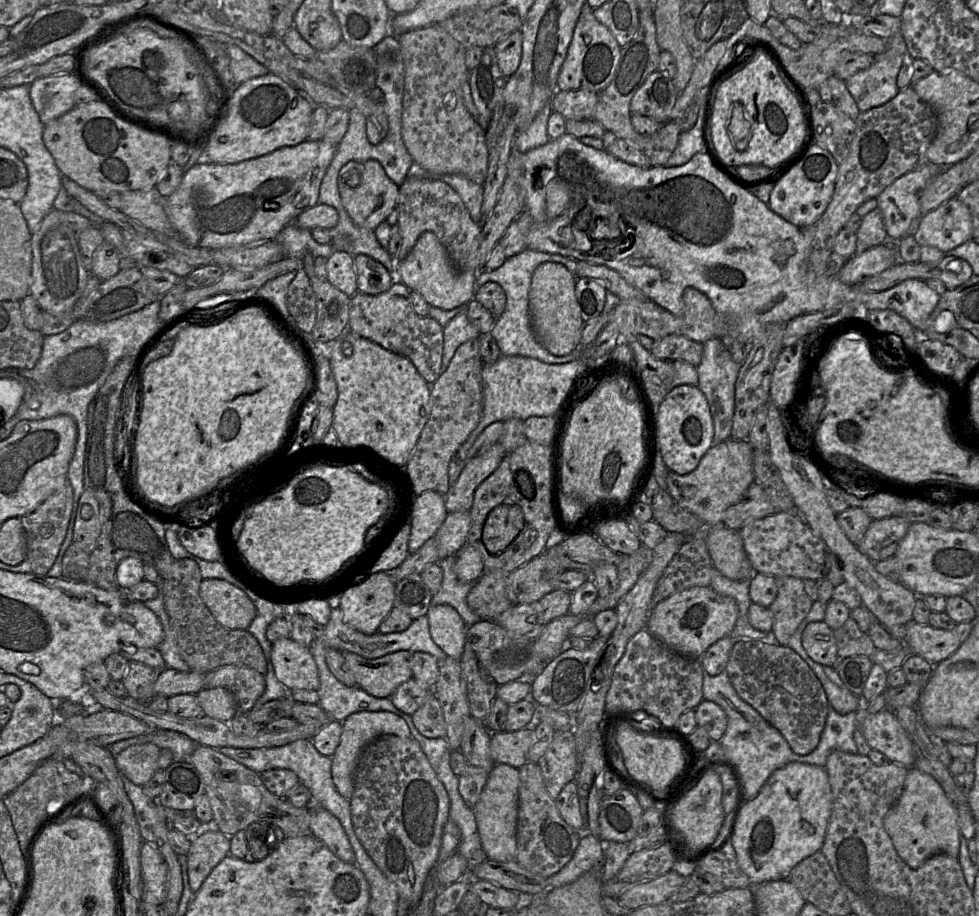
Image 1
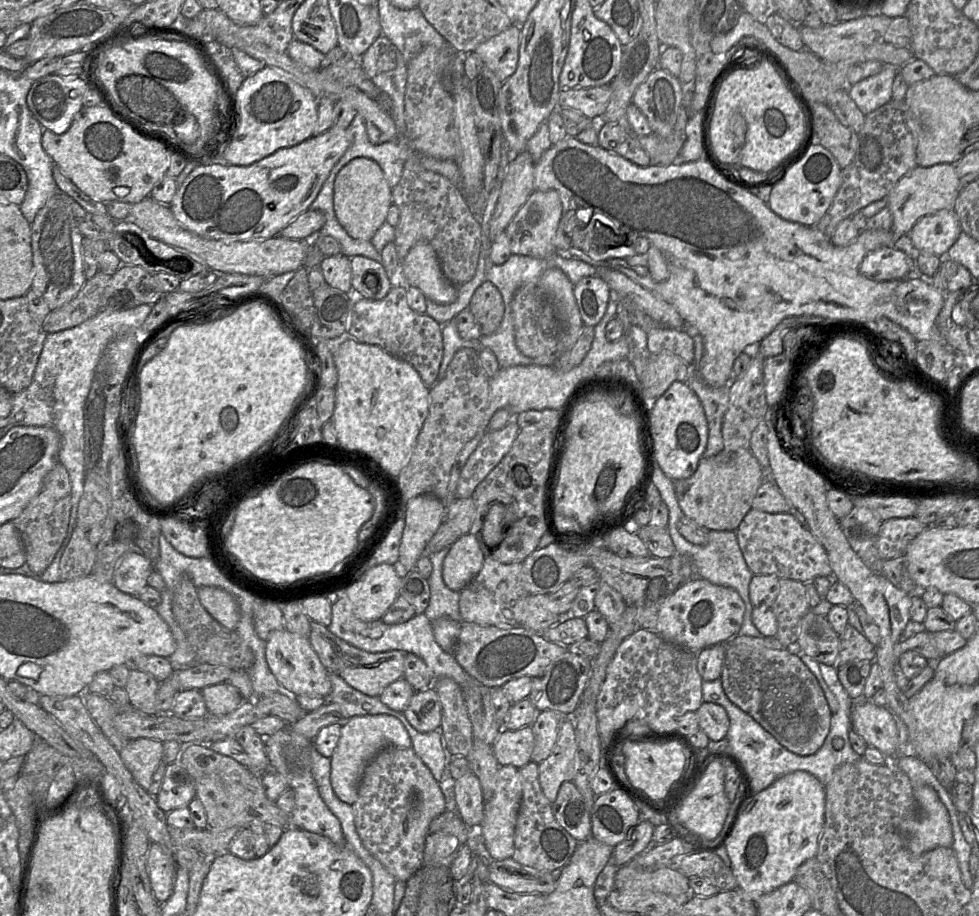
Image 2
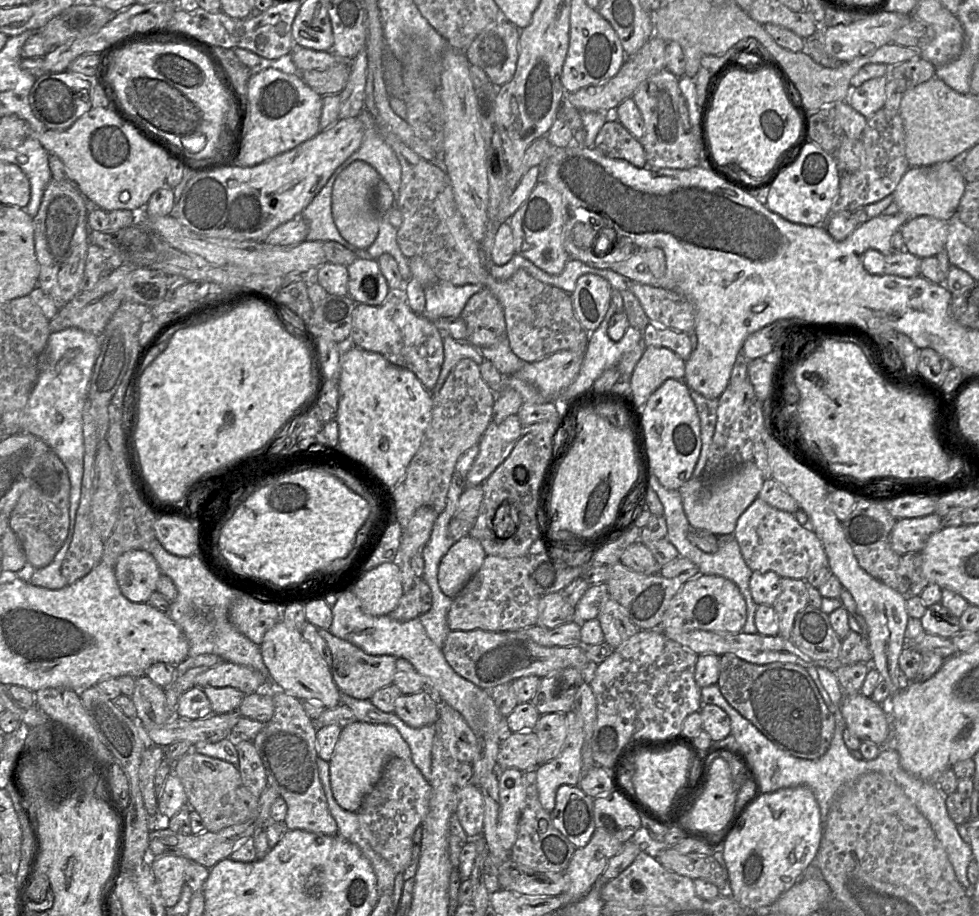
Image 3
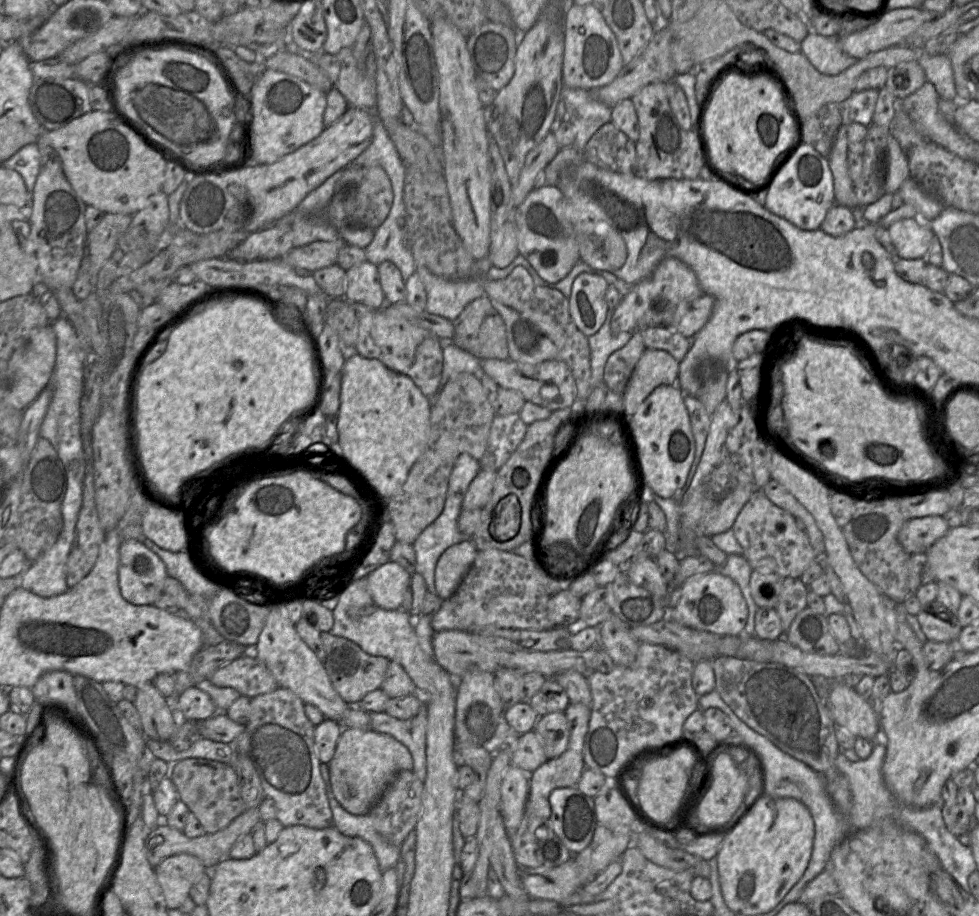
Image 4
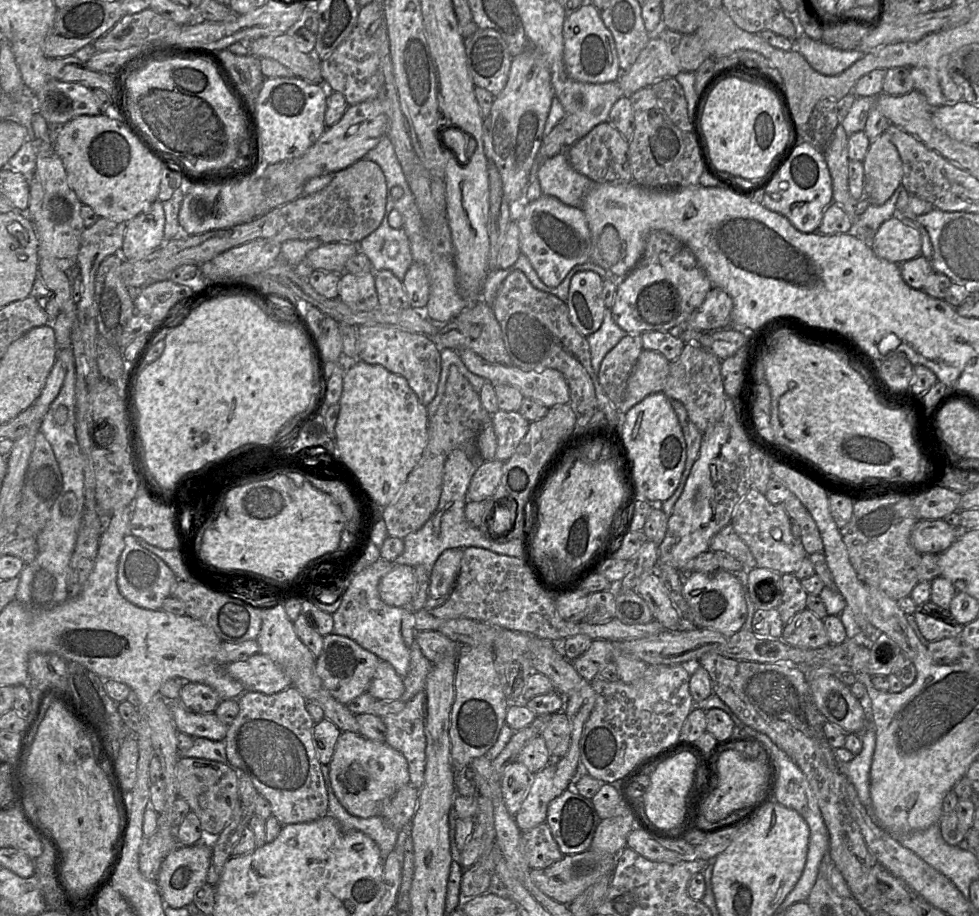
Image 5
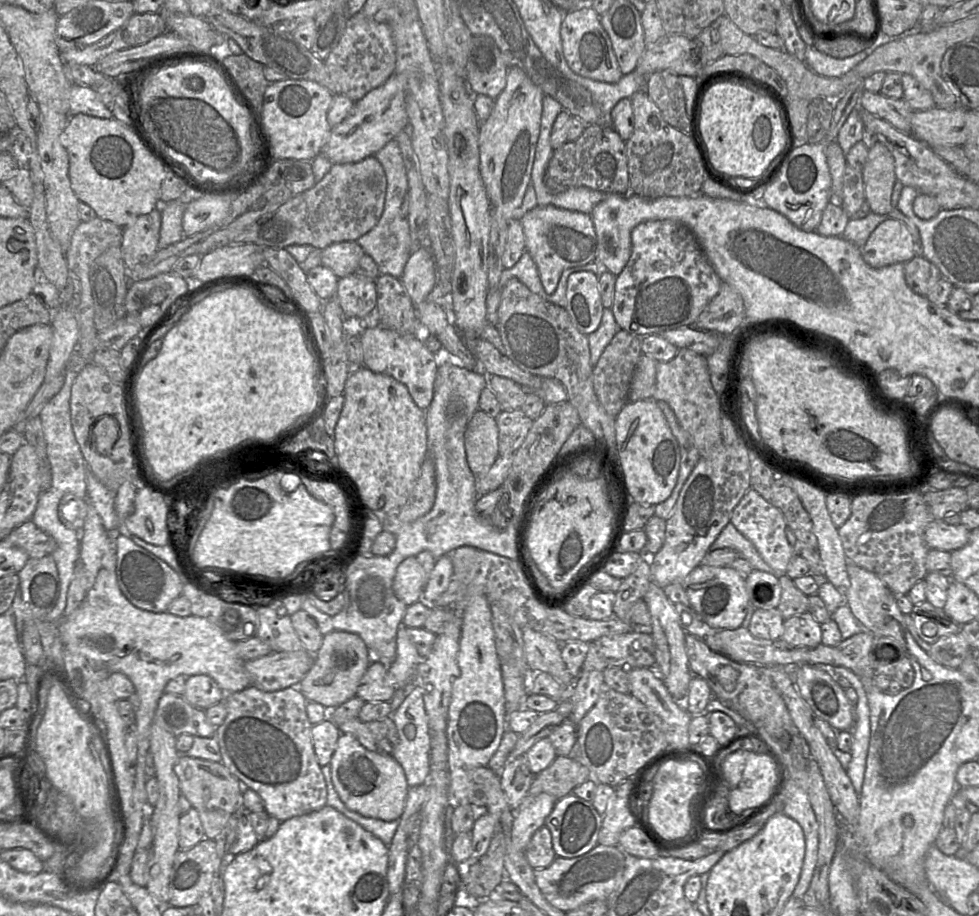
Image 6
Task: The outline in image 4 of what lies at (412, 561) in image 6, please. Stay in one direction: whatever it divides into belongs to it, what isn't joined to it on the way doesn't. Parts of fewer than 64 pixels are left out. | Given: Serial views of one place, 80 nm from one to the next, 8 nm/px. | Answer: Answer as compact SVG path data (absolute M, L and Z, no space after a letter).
M388 560L367 575L370 595L385 610L401 609L412 574L400 564Z

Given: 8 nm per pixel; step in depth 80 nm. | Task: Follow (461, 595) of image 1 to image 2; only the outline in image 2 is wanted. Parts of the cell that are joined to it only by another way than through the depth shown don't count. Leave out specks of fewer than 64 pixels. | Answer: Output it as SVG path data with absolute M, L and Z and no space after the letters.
M450 546L429 556L433 567L432 573L427 579L430 586L430 600L434 602L433 609L435 608L437 614L435 618L448 616L455 621L461 621L460 592L448 588L442 577L443 562L449 550Z

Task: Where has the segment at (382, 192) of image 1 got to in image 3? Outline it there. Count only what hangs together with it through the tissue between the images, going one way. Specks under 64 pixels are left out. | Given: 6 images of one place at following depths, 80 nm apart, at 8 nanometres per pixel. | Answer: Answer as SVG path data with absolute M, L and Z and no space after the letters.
M357 160L336 178L332 189L332 215L340 235L355 249L367 250L379 233L381 215L372 203L372 189L381 179L368 163Z

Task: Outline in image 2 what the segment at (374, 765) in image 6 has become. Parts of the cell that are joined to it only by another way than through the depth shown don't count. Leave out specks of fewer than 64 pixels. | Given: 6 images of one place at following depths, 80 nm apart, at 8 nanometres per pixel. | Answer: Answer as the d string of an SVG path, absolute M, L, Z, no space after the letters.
M388 714L353 716L342 725L341 735L330 758L331 786L337 797L353 805L358 798L358 788L365 768L374 756L387 746L409 748L411 738L402 722Z

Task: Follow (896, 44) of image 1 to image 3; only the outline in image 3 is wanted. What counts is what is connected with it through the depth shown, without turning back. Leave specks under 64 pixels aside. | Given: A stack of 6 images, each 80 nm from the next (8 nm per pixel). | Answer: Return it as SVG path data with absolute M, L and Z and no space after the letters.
M888 74L865 81L861 86L852 88L847 102L865 118L872 117L884 107Z

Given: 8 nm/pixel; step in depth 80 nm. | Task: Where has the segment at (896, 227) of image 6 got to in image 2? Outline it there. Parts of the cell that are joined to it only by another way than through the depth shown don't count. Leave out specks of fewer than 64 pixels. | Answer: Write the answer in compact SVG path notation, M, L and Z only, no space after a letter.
M943 209L918 220L909 236L920 252L946 256L961 232L962 228L955 210Z

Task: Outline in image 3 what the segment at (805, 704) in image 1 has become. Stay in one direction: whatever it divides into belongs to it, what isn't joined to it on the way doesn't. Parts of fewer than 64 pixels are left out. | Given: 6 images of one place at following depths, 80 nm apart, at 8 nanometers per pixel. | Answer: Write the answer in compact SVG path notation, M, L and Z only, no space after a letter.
M724 654L720 657L717 685L728 703L779 749L807 760L819 759L827 752L835 719L804 667L780 662L757 665Z

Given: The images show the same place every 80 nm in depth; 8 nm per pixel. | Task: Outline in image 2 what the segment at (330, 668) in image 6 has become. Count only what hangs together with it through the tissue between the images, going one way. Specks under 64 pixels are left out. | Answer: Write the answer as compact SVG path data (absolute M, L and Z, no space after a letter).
M310 620L311 631L316 631L334 649L341 660L341 670L338 674L345 682L356 690L368 695L379 697L383 690L404 676L404 659L406 652L391 650L380 653L370 653L356 648L331 633L328 627Z

